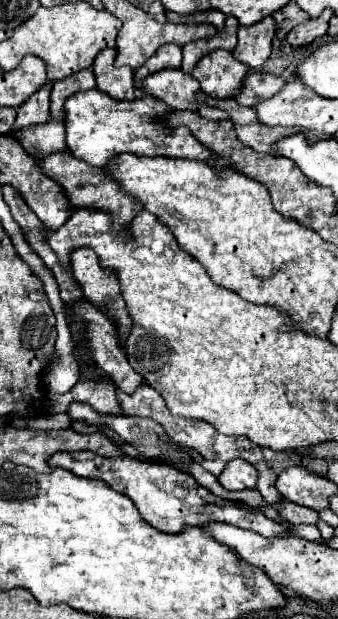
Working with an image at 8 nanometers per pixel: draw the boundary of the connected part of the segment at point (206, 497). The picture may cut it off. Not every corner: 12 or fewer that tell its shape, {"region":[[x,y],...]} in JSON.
{"region":[[56,452],[50,466],[102,480],[168,534],[226,522],[288,528],[190,474],[130,456]]}

